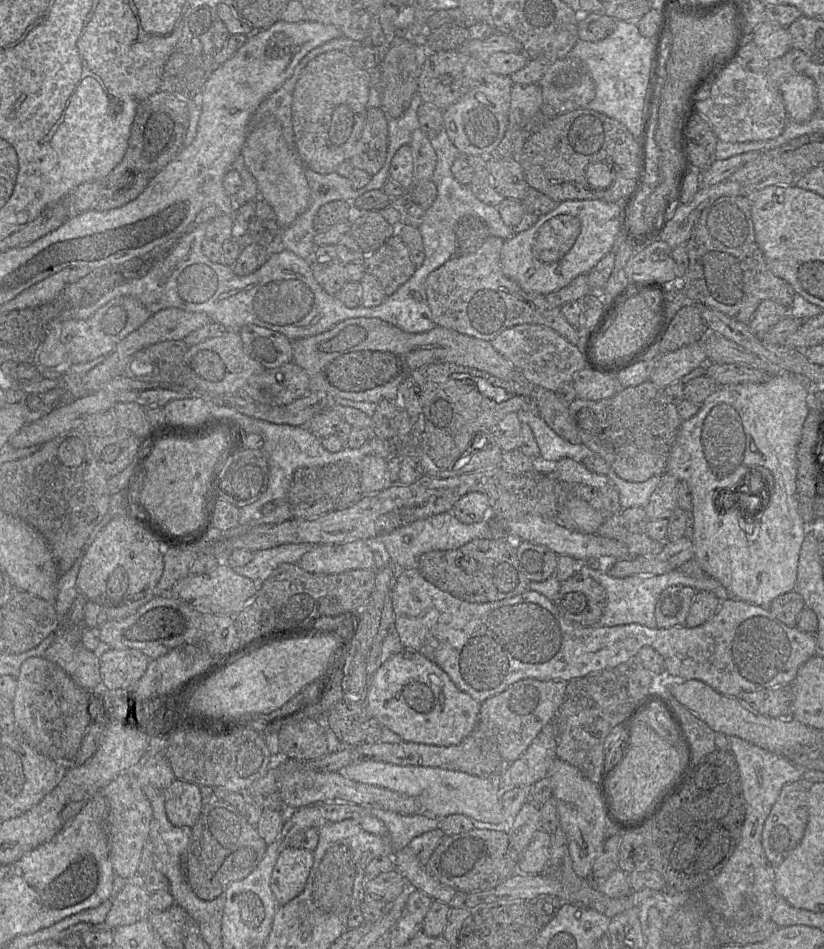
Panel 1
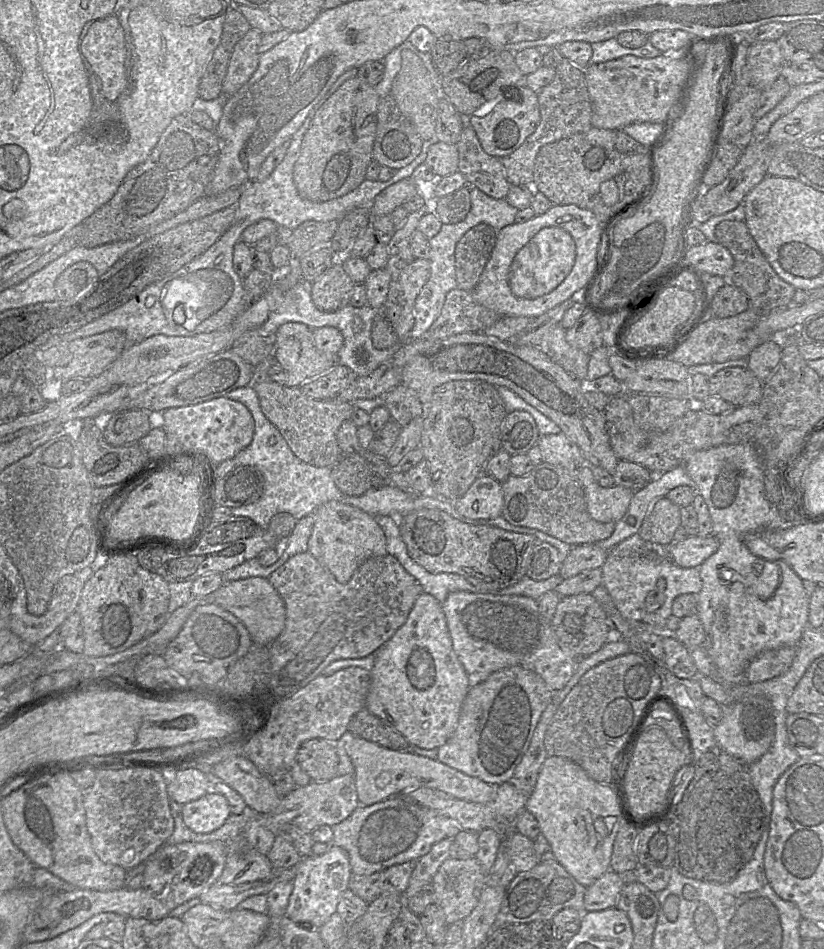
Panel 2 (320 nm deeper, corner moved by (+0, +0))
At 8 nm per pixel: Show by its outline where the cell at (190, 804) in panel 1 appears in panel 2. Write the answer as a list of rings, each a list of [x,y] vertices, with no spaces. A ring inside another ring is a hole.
[[[206,793],[202,797],[182,805],[184,824],[195,833],[210,833],[220,828],[231,815],[226,798],[217,793]]]

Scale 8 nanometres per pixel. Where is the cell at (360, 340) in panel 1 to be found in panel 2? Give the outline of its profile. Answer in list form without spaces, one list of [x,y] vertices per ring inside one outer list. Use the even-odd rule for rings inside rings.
[[[464,332],[433,341],[410,340],[394,354],[391,363],[400,370],[400,383],[416,395],[423,405],[430,401],[434,386],[453,380],[482,380],[494,386],[507,387],[558,425],[561,432],[581,449],[587,465],[598,466],[614,474],[619,459],[610,445],[604,410],[596,409],[584,397],[586,381],[574,378],[537,346],[517,345],[483,332]]]

